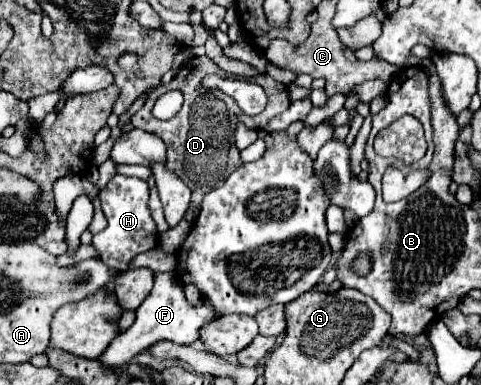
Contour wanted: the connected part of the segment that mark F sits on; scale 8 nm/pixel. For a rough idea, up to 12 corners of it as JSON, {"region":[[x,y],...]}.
{"region":[[154,272],[134,324],[98,358],[122,368],[158,340],[192,344],[218,318],[176,272]]}

